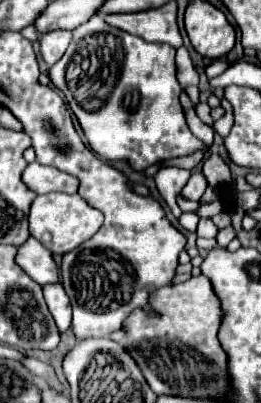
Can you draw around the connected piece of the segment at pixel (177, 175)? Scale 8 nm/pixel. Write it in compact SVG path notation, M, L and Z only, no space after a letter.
M177 166L159 168L159 172L155 174L157 190L159 190L159 194L163 196L163 200L167 202L167 206L171 208L172 213L177 219L182 214L182 210L177 206L175 196L183 190L183 186L187 184L189 176L191 176L189 170L183 170L183 168L177 168Z

